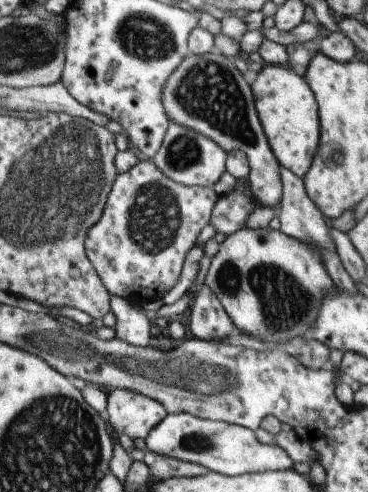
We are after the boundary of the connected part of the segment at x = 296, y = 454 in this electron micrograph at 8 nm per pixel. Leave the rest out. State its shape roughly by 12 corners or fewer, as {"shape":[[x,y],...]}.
{"shape":[[258,426],[260,443],[283,448],[292,463],[318,463],[312,445],[300,441],[292,430],[276,435]]}

